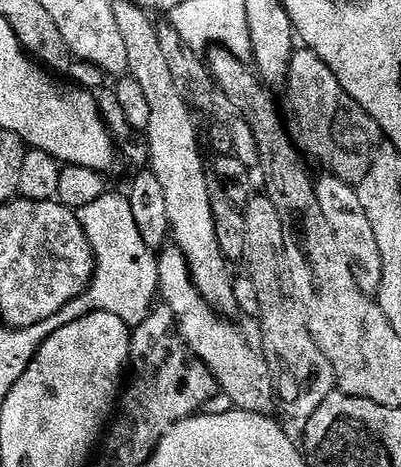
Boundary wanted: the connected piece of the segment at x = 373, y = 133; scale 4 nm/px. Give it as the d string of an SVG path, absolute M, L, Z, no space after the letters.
M295 49L284 89L286 89L287 106L285 109L288 114L290 109L290 114L294 117L292 137L299 151L307 159L315 158L323 166L321 168L323 171L334 174L344 182L351 184L362 182L364 176L368 176L370 166L384 142L384 135L376 120L372 120L372 116L368 116L368 112L364 112L364 108L360 108L360 104L356 104L356 100L352 100L352 96L348 96L344 88L340 88L340 80L332 76L332 68L328 68L328 64L324 64L324 60L320 60L320 56L316 56L316 52L311 50Z

